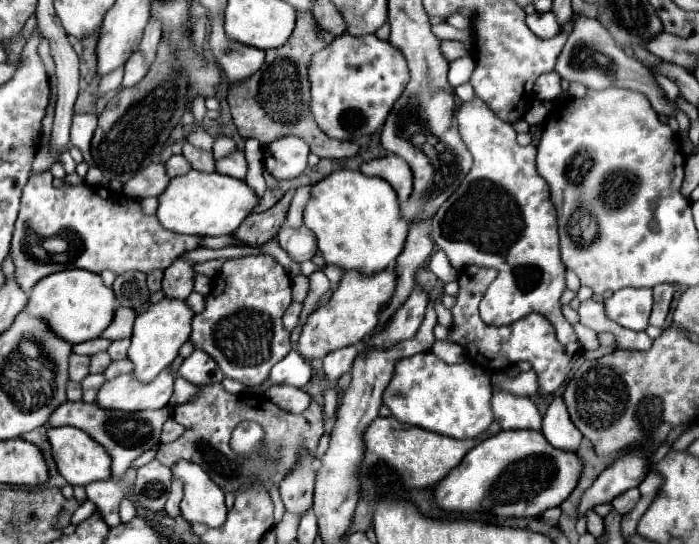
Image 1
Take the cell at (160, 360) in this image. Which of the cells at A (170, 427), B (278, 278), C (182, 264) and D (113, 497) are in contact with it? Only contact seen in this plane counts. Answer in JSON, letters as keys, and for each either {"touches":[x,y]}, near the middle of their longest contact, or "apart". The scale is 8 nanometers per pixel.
{"A":"apart","B":{"touches":[191,327]},"C":{"touches":[174,298]},"D":"apart"}

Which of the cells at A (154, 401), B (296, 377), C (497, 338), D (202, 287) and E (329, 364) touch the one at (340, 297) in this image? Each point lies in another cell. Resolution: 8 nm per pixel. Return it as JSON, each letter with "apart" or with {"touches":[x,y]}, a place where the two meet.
{"A":"apart","B":{"touches":[303,356]},"C":"apart","D":"apart","E":{"touches":[339,348]}}

